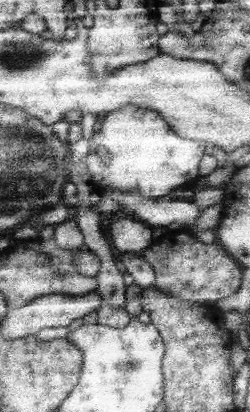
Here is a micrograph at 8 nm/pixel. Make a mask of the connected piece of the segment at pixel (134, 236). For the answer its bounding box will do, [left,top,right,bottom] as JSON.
[108,218,152,256]

